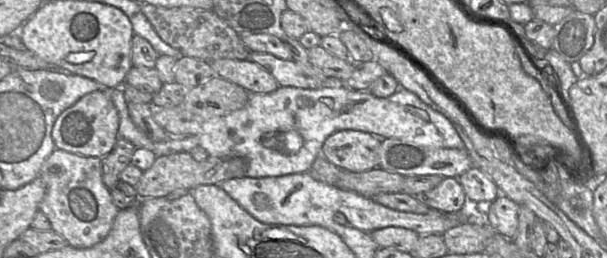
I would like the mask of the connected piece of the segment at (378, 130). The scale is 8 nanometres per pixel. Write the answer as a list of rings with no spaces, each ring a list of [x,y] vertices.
[[[279,86],[271,93],[256,93],[248,90],[247,104],[223,116],[213,117],[204,122],[200,131],[193,135],[170,136],[166,141],[155,142],[140,131],[132,122],[128,107],[121,117],[118,137],[131,142],[135,148],[153,152],[157,157],[180,152],[190,152],[196,147],[203,148],[209,156],[238,156],[248,160],[247,178],[279,177],[309,172],[314,161],[322,154],[324,141],[331,134],[341,130],[356,130],[370,133],[378,138],[400,139],[414,142],[424,147],[464,149],[464,143],[452,123],[441,113],[436,112],[414,93],[399,88],[387,98],[378,98],[369,91],[356,91],[346,86],[302,89]]]

